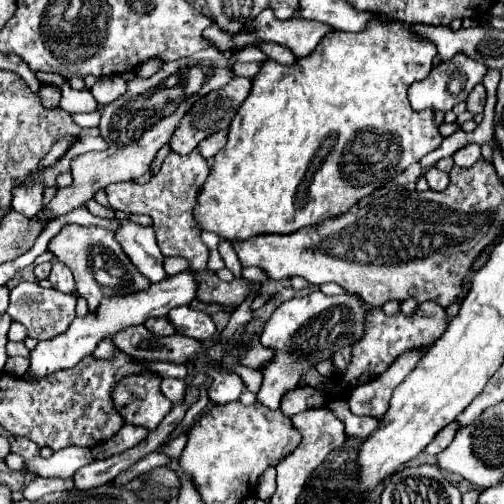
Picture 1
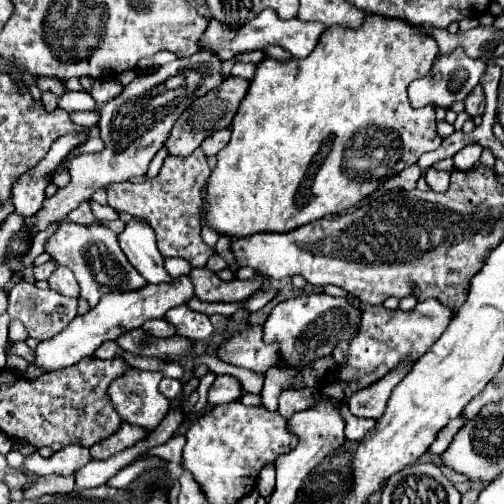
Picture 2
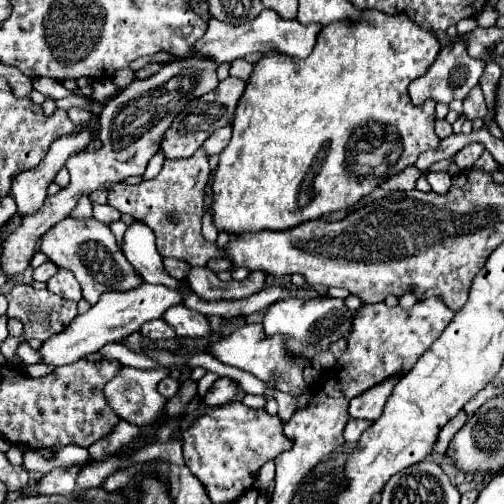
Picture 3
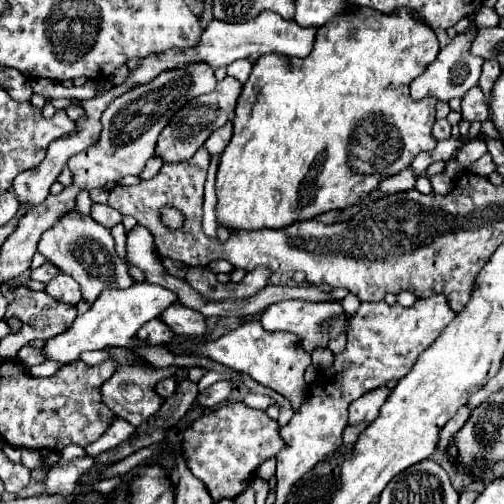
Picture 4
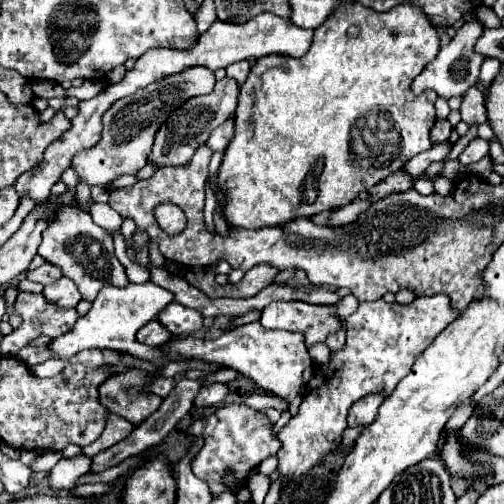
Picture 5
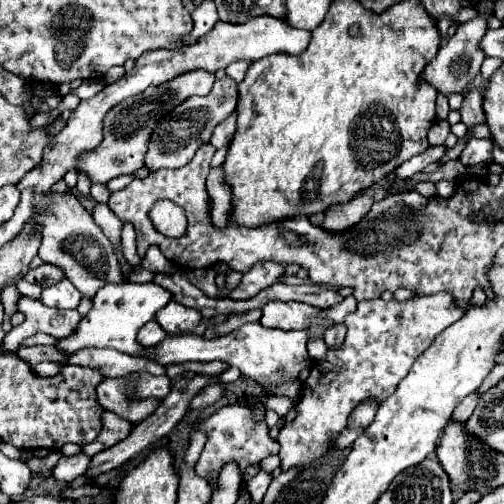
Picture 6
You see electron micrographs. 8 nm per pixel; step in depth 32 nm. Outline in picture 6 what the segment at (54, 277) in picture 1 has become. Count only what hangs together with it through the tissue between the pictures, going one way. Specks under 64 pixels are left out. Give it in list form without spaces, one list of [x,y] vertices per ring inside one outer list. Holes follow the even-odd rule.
[[[60,280],[58,284],[54,286],[48,286],[42,290],[42,296],[44,304],[50,304],[50,306],[56,306],[60,310],[70,310],[70,308],[78,308],[78,302],[82,300],[78,288],[68,280]]]

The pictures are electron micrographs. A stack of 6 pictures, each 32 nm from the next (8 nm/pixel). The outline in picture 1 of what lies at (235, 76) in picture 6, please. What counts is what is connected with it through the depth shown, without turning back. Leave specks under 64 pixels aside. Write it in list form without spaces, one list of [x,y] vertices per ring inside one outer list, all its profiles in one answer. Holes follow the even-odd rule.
[[[250,62],[250,64],[236,64],[236,76],[246,76],[246,78],[254,78],[260,72],[260,62]]]

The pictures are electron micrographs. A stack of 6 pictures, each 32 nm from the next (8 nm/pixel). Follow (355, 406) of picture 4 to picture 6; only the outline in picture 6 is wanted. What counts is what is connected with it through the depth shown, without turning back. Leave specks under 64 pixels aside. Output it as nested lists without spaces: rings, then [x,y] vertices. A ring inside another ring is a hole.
[[[378,400],[360,402],[348,418],[348,428],[360,428],[360,426],[366,428],[368,424],[372,424],[372,420],[376,416],[376,410],[378,410]]]

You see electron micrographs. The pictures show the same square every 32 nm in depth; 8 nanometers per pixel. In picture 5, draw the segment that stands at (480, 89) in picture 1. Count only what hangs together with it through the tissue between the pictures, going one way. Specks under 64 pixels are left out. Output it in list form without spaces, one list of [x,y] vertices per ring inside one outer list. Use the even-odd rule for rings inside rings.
[[[472,86],[464,98],[462,98],[462,108],[460,108],[462,120],[466,124],[482,124],[488,120],[486,116],[486,106],[484,106],[484,94],[478,86]]]

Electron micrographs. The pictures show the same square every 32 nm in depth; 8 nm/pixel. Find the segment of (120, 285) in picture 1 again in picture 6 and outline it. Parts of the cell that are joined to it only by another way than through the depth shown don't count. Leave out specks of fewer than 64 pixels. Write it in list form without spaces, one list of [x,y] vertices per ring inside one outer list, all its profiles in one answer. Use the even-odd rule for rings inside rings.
[[[50,192],[44,200],[34,200],[34,224],[42,224],[42,244],[38,256],[64,270],[66,278],[76,284],[84,298],[94,298],[102,284],[124,284],[120,262],[116,260],[112,242],[106,238],[102,228],[92,220],[92,214],[78,202],[76,194],[54,194]]]

